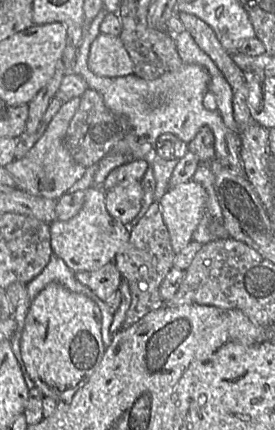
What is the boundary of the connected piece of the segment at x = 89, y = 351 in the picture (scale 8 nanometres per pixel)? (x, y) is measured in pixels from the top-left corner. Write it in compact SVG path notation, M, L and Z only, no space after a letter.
M58 282L49 283L33 299L22 332L20 354L23 372L45 397L64 402L89 380L106 349L101 332L102 315L97 304L84 294L70 291Z

